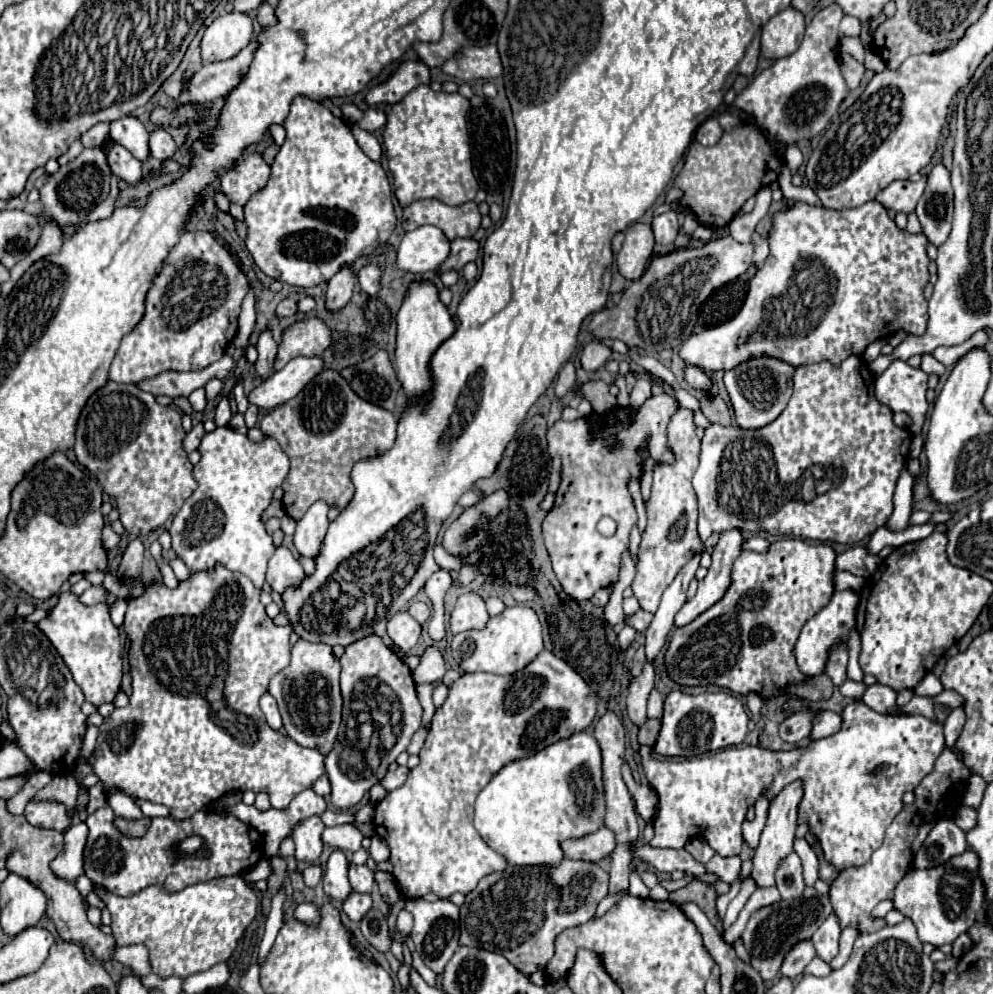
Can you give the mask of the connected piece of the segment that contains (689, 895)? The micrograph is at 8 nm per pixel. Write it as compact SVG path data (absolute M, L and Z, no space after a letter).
M693 881L691 885L683 887L683 889L677 889L669 895L669 901L671 903L697 903L699 909L709 917L709 921L713 925L719 923L719 915L717 915L717 909L715 909L715 901L717 901L717 891L713 885L707 885L707 883L701 883L701 881Z

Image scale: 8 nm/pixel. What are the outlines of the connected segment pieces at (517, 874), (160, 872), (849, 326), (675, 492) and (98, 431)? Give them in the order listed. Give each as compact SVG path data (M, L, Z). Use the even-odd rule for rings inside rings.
M563 859L559 867L507 867L501 873L491 873L479 881L479 885L467 893L461 905L461 937L459 945L479 947L493 953L503 953L503 957L515 965L521 973L531 975L545 969L555 953L555 939L565 929L587 923L599 901L607 895L609 875L597 863L583 863L573 859Z
M109 807L95 811L85 823L89 827L85 875L93 881L93 885L105 887L115 895L135 895L149 885L161 885L165 891L175 893L199 881L239 875L263 857L263 837L253 827L239 821L235 815L221 815L211 809L197 811L191 819L179 823L169 817L155 817L151 819L149 831L139 839L127 839L113 827L113 811ZM191 835L199 835L203 839L203 847L195 855L187 855L179 849L181 841Z
M867 201L865 205L857 207L857 209L847 209L847 211L833 211L833 209L825 209L825 207L815 207L815 205L809 205L809 203L793 203L791 207L787 209L781 209L777 213L773 213L771 217L771 231L769 231L769 249L777 249L773 251L769 257L771 261L767 261L767 271L765 271L765 281L763 281L763 293L767 295L759 295L761 293L761 285L759 285L759 269L755 273L755 277L749 281L749 291L747 291L747 297L745 297L745 303L741 307L741 311L725 321L723 325L717 325L717 327L709 327L701 333L695 333L691 335L683 345L681 345L681 351L679 351L679 357L685 361L685 363L691 363L691 365L699 365L703 367L707 373L711 371L729 371L749 359L755 359L755 357L775 357L775 359L781 359L793 367L801 367L801 365L811 365L811 363L819 363L819 361L829 361L833 365L839 365L841 361L845 361L849 355L861 355L865 351L865 347L877 339L887 339L887 337L893 337L897 331L905 331L909 335L923 335L925 329L927 329L927 301L923 297L923 289L925 285L929 283L929 257L927 257L927 237L923 233L919 235L913 235L909 233L907 229L899 229L897 223L887 215L887 209L879 203L879 201Z
M679 409L669 423L669 447L677 455L675 465L659 465L653 471L651 498L647 503L647 529L639 547L637 575L633 579L633 595L639 599L641 609L655 613L661 593L675 579L679 569L691 559L695 551L703 551L703 543L697 535L697 499L691 487L691 477L699 465L701 439L695 435L693 411Z
M109 381L87 401L77 423L77 443L73 449L77 461L95 473L105 493L115 497L121 515L119 519L127 533L137 537L149 535L173 517L197 489L193 465L183 449L183 437L185 431L181 427L181 413L169 405L159 405L155 395L141 391L137 385L119 385Z

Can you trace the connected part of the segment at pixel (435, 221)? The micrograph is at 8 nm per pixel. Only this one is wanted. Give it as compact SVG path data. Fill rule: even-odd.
M421 199L405 207L403 229L413 231L421 225L439 227L449 241L457 237L473 237L481 225L481 213L475 201L451 207L439 199Z

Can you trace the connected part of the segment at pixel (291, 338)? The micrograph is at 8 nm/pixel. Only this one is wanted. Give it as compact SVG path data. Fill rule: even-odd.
M313 315L303 321L291 323L283 331L283 339L279 343L279 353L275 359L275 369L283 369L291 359L303 355L313 357L321 355L333 341L333 331L323 323L321 317Z

